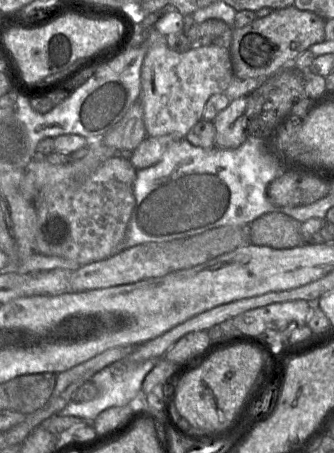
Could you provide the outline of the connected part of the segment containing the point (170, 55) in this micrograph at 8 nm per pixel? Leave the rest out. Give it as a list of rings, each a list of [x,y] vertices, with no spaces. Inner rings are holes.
[[[154,28],[148,36],[148,51],[141,68],[139,102],[148,136],[171,135],[183,139],[202,119],[205,104],[214,94],[224,93],[234,77],[229,47],[194,46],[184,53],[171,51],[166,36]]]

